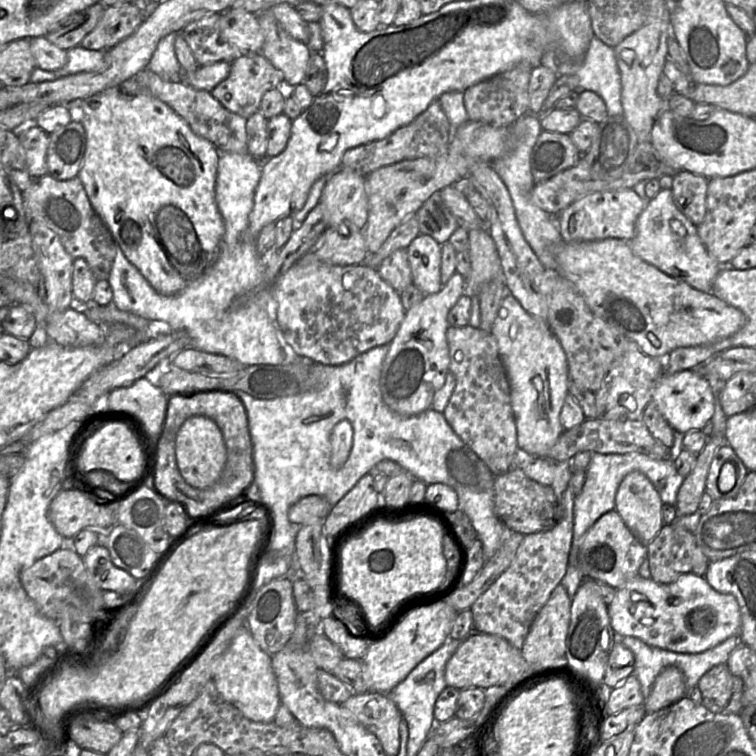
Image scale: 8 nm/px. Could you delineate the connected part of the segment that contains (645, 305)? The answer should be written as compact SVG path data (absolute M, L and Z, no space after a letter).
M606 238L597 241L560 242L554 247L559 271L581 295L591 312L616 328L647 356L665 359L679 347L710 345L739 331L746 323L744 313L712 293L694 289L683 280L665 274L636 256L629 241Z

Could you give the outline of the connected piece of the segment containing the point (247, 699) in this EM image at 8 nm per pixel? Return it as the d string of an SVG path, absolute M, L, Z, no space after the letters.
M247 627L237 633L228 649L213 663L212 680L220 695L254 722L273 722L280 707L278 684L271 656L259 647Z

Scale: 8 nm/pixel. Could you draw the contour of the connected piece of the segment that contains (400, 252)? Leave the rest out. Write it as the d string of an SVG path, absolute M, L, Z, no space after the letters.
M397 249L377 268L379 275L398 293L412 284L411 269L406 249Z

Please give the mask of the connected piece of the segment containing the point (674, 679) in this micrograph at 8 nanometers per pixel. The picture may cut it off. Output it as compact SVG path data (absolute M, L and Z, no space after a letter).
M675 666L664 668L656 677L643 707L646 713L659 711L687 696L685 678Z

